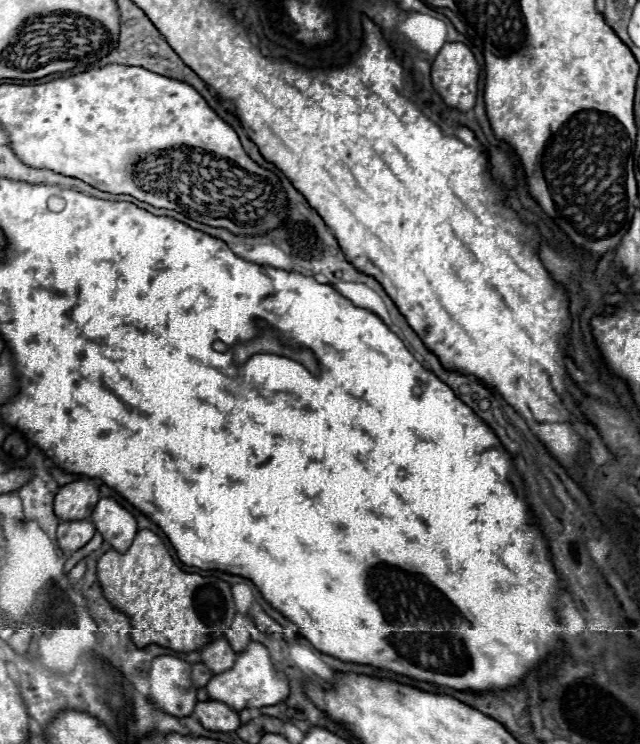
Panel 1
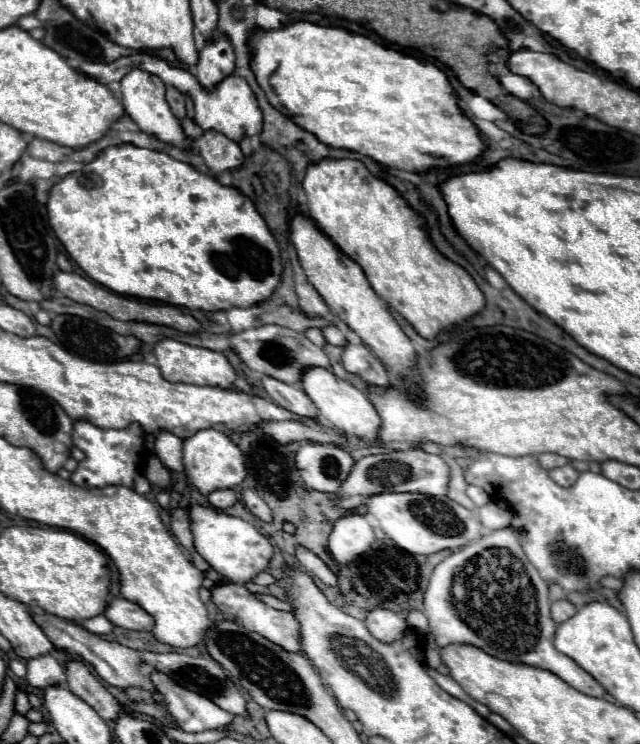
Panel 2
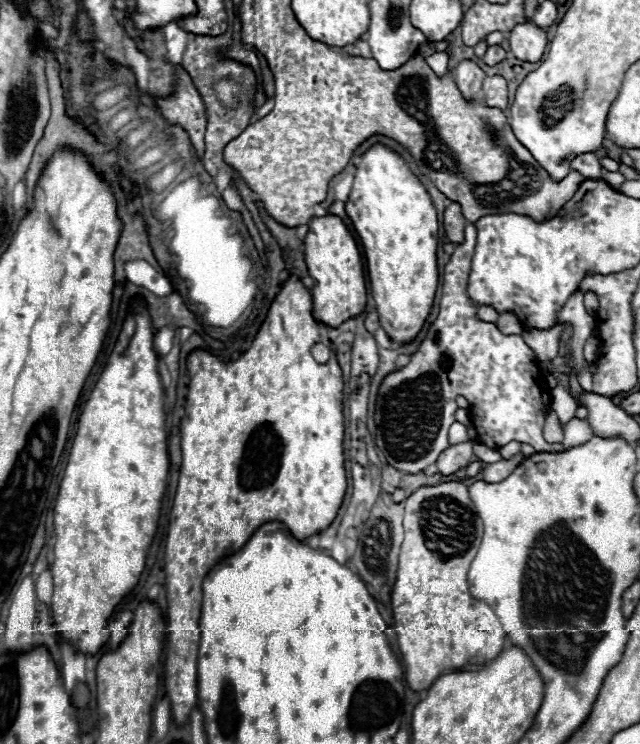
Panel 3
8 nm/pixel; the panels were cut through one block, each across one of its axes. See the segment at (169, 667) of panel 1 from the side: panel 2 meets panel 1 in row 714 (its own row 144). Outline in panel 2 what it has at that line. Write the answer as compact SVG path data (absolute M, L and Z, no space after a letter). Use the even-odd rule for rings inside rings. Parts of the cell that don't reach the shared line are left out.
M132 68L122 80L120 80L120 92L122 92L122 104L126 114L138 124L138 128L146 134L154 134L156 138L160 138L162 142L168 142L172 146L178 148L188 148L190 140L184 136L182 126L178 122L178 118L170 112L170 106L166 104L166 86L162 84L162 80L146 70L140 68Z

